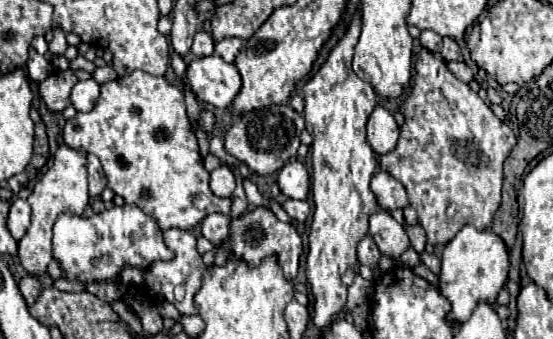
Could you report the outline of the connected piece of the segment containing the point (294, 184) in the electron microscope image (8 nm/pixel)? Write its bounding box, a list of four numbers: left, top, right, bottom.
[277,160,309,200]

